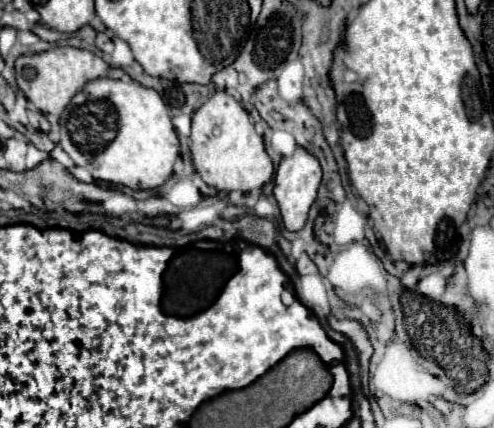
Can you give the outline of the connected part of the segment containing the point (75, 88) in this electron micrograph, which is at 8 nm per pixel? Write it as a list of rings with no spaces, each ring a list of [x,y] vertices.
[[[58,46],[48,52],[20,56],[16,60],[16,82],[26,98],[36,104],[44,114],[62,114],[70,100],[90,82],[98,78],[124,80],[126,72],[120,68],[110,68],[102,58],[94,56],[90,50],[78,50],[72,46]]]

